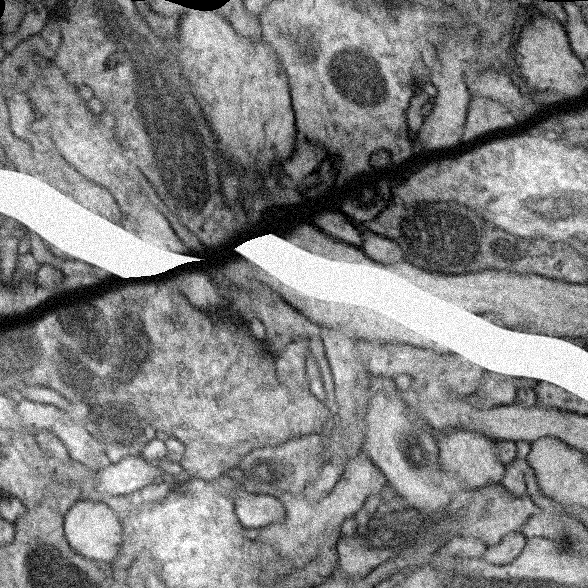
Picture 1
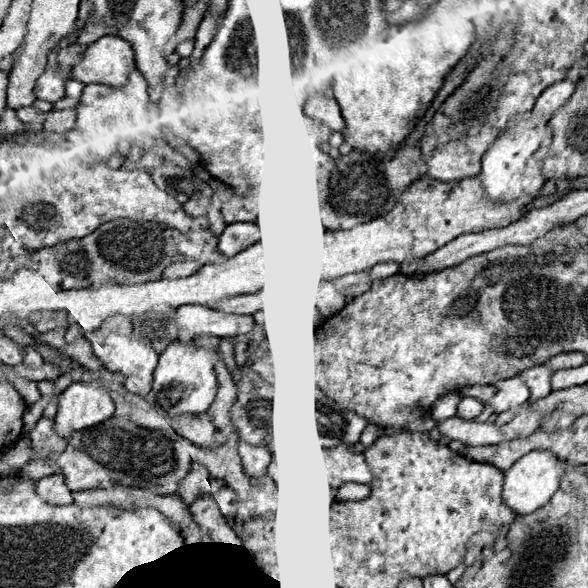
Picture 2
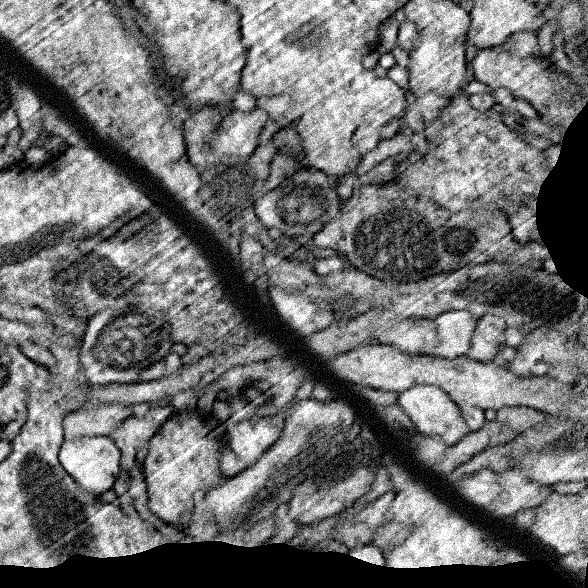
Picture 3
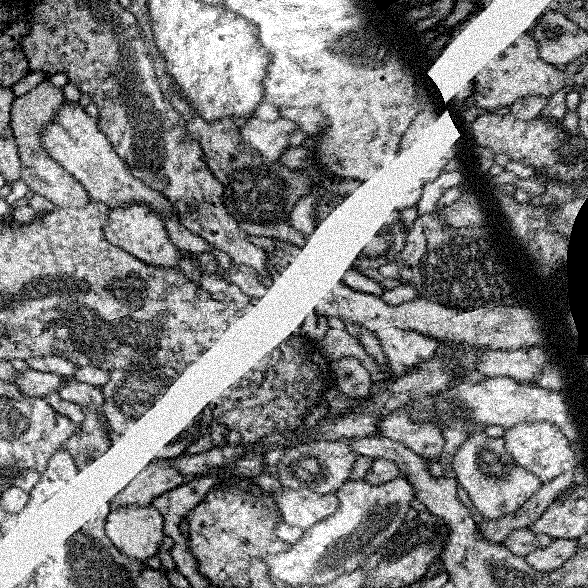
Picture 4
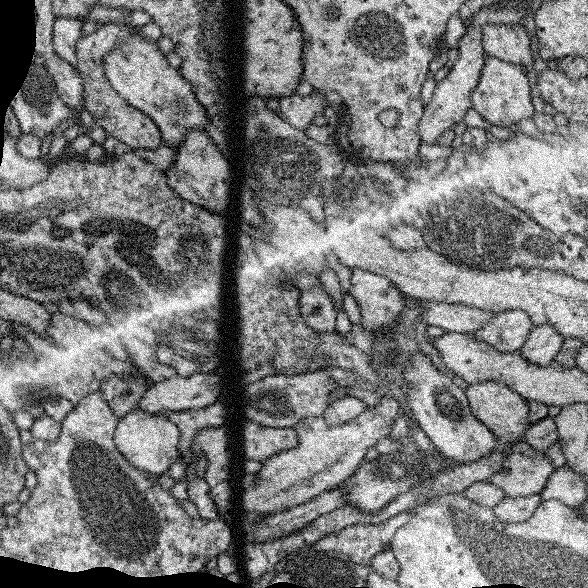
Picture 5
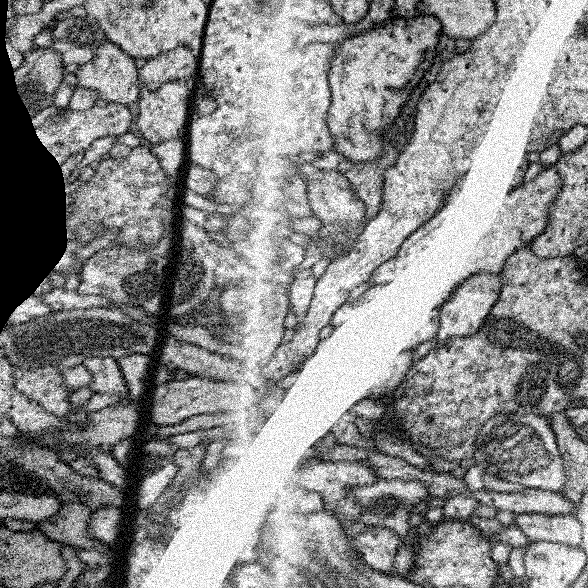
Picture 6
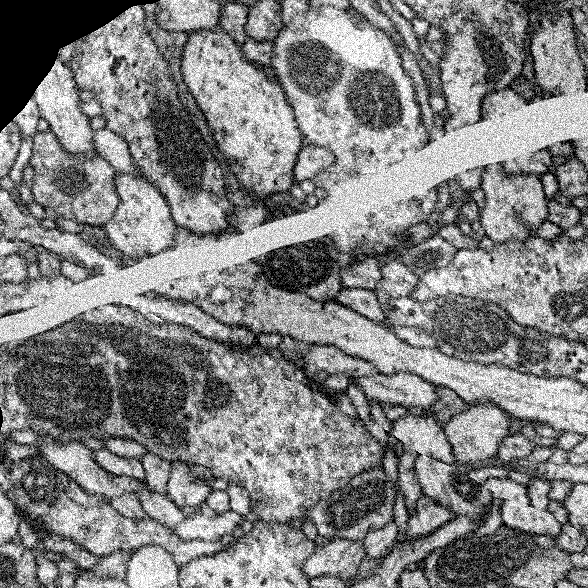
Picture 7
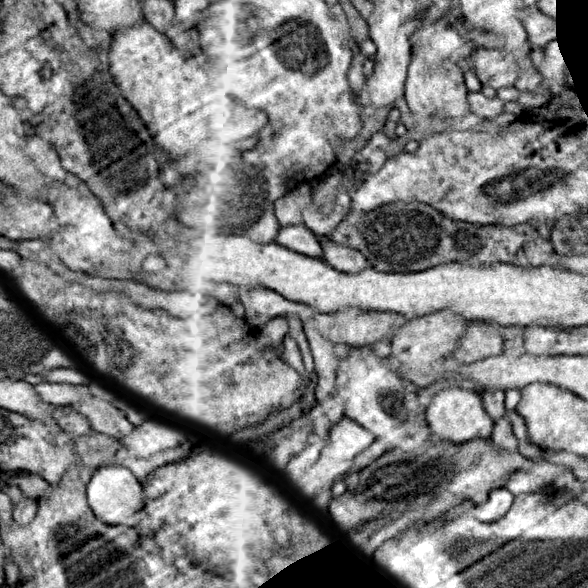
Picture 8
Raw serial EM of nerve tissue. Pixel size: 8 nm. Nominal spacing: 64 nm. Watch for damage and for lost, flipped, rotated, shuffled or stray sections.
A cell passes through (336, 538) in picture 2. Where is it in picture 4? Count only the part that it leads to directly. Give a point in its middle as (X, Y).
(231, 526)

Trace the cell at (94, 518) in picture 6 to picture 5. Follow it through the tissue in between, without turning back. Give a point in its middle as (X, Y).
(526, 473)

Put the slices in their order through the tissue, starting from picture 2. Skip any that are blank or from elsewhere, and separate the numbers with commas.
2, 7, 8, 1, 5, 4, 3, 6

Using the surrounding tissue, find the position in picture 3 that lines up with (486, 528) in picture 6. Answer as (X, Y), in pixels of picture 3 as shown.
(156, 422)

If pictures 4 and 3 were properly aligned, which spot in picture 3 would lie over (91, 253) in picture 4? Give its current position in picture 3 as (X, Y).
(104, 197)

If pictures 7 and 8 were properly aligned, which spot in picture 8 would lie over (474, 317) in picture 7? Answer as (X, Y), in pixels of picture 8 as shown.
(406, 225)

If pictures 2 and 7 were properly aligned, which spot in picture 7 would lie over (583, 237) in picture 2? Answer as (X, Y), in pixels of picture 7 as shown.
(97, 318)

